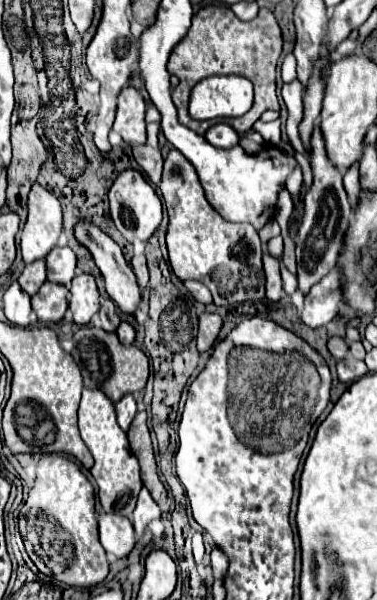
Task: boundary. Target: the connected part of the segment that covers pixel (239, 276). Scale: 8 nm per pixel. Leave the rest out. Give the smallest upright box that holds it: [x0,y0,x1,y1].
[158,149,264,305]

